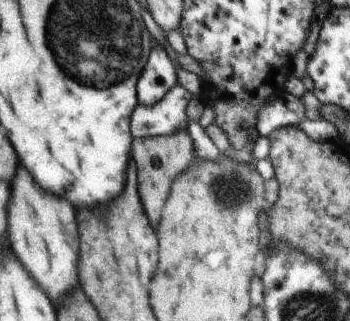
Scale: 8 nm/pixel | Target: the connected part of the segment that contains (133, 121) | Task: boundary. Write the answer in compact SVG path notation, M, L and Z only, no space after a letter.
M176 83L162 101L152 106L136 106L130 119L132 139L175 134L176 130L186 128L184 107L190 97L191 93Z

